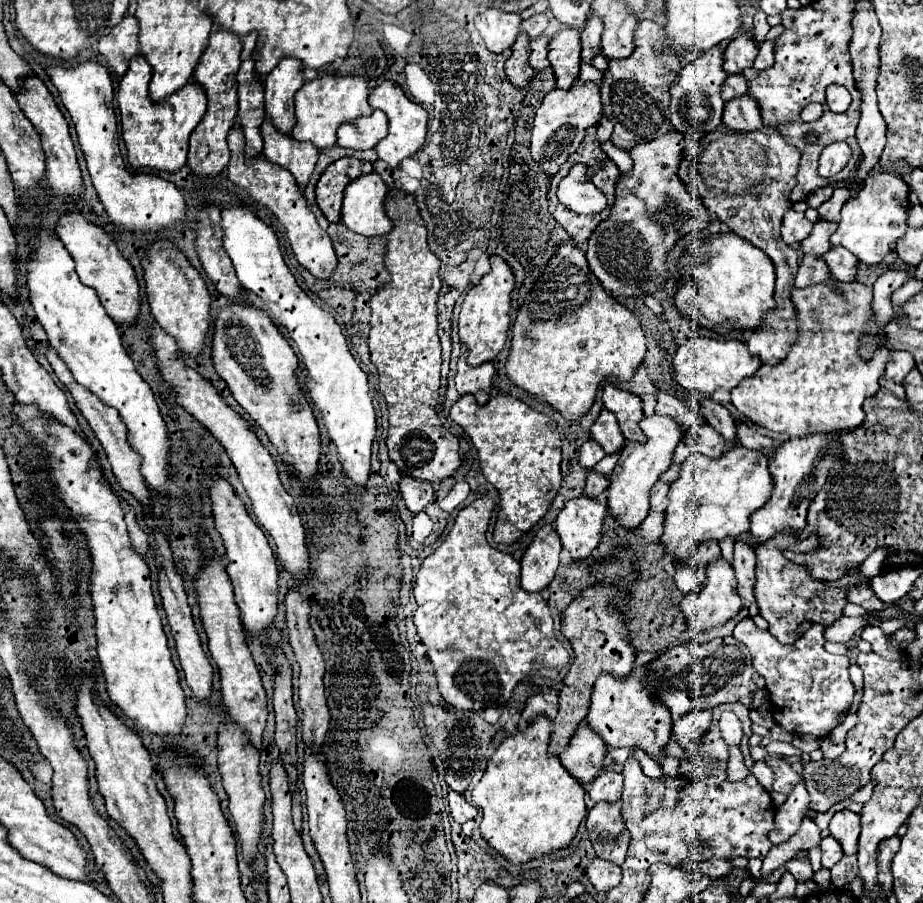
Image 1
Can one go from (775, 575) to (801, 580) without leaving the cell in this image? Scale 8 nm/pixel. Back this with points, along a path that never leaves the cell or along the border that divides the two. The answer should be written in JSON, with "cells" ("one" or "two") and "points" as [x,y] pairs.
{"cells":"one","points":[[783,585],[797,574]]}

